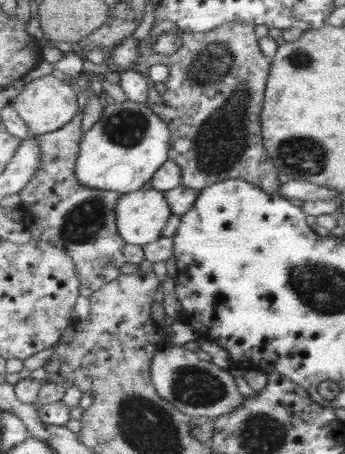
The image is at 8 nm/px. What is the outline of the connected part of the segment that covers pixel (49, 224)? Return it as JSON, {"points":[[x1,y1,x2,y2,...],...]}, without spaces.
{"points":[[84,109,79,115,77,115,71,122,67,125,63,126,61,130,56,130,47,134,36,135,36,141,38,145,43,150,42,154,42,161,40,162,41,170,37,170,37,176,33,178,30,182,30,185,23,190,20,194,20,206,23,212,22,221,23,224,29,230,31,235,34,235,34,239,38,239,44,242,52,243,53,246,61,248,61,250,65,251,65,253,69,254,71,258,75,261,75,270,79,271,80,279,81,279,81,286,79,286,79,294,90,299,103,285,107,285,108,282,113,282,116,278,121,276,121,266,127,262,124,256,124,249,127,246,127,242,121,237,121,234,118,229,118,222,119,222,119,214,117,212,117,204,121,200,121,196,125,196,125,194,121,194,119,192,112,192,112,191,103,191,103,190,93,190,91,187,85,186,85,184,81,183,81,180,77,179,76,176,76,160,80,156,80,144,83,141,83,117,84,117]]}

